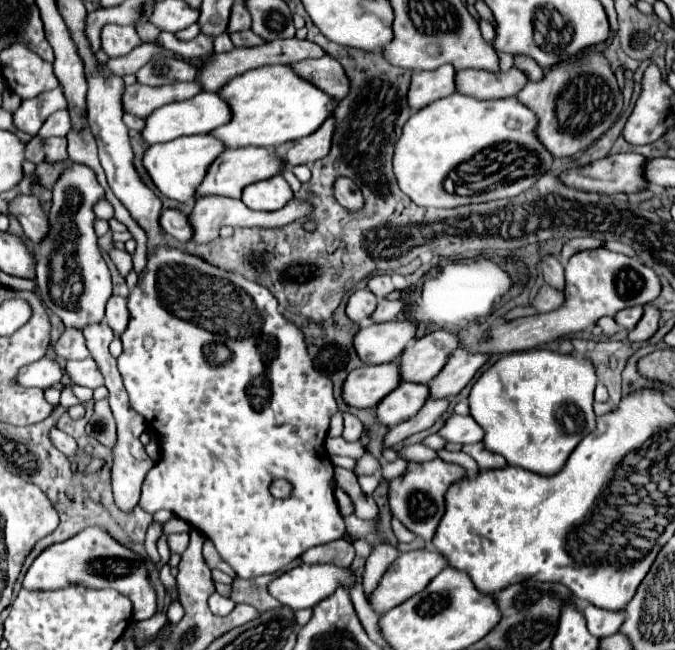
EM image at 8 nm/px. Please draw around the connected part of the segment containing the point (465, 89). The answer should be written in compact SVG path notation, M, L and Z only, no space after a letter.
M516 67L498 75L490 75L488 71L456 71L456 91L474 99L514 97L526 81L526 75Z

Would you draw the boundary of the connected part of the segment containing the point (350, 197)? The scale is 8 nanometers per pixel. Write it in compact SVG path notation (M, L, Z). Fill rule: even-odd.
M338 177L334 181L334 197L346 211L360 211L364 205L360 187L346 177Z

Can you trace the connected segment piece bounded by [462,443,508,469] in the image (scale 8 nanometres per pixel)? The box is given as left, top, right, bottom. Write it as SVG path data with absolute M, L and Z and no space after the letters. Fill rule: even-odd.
M484 443L464 445L462 451L468 453L482 469L502 469L502 467L508 465L504 457L500 457L500 455L496 455L496 453L492 453L492 451L488 451L488 449L484 447Z

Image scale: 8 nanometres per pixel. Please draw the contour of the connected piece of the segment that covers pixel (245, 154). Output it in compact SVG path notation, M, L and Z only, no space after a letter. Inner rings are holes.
M244 147L244 149L228 149L224 153L220 153L212 163L210 169L206 171L204 181L200 183L200 187L196 189L196 199L200 197L208 197L208 195L220 195L220 197L232 197L232 199L240 199L240 193L246 185L268 179L276 173L280 173L282 169L282 161L270 153L264 147Z

